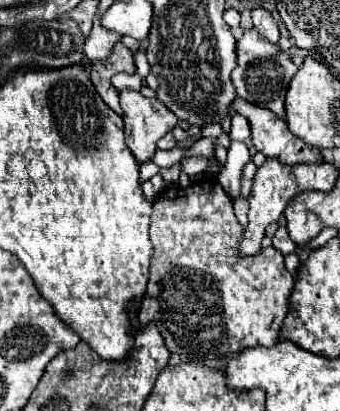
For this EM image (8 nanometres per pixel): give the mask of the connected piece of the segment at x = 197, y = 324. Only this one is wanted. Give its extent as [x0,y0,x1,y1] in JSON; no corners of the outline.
[139,179,293,369]

